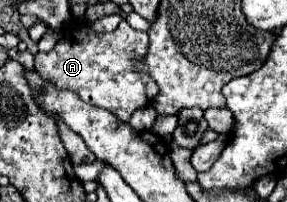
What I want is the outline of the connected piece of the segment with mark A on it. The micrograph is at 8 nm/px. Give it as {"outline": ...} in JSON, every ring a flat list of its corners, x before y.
{"outline":[[72,19,60,29,60,39,52,51,34,55,34,71,56,89,70,89,84,103,102,107,122,123,128,123,136,109,150,105,158,95,154,79,146,71,136,69,134,63,140,59,136,51,148,51,148,33,132,29,126,21,120,21,110,33,96,33,88,21]]}

